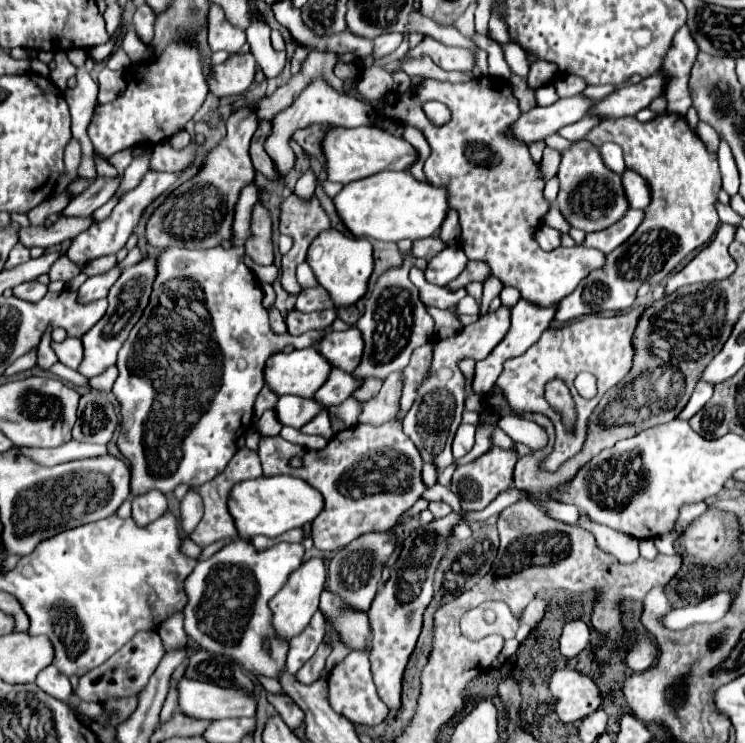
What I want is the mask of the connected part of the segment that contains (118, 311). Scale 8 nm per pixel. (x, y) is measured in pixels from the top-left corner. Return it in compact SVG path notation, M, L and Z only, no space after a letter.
M146 258L142 262L138 262L132 268L126 268L120 278L114 282L114 286L110 288L108 294L108 312L106 316L94 326L90 328L84 336L82 336L82 344L84 344L84 360L78 368L80 374L84 374L86 378L94 378L98 374L102 374L106 368L116 364L116 354L122 348L122 344L126 342L132 326L140 320L144 308L148 306L148 296L152 292L152 282L154 282L154 258Z

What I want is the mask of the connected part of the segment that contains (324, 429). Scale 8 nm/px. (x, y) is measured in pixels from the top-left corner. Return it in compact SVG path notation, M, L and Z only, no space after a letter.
M322 410L314 420L310 420L308 424L304 424L300 428L300 432L304 434L316 434L316 436L322 436L326 440L330 440L334 436L334 432L330 430L330 418L328 418L328 412Z

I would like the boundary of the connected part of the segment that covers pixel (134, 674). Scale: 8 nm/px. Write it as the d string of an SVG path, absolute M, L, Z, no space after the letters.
M150 630L150 632L136 634L108 662L104 662L102 666L90 670L88 674L84 674L74 692L82 700L90 700L90 702L104 702L110 696L134 696L134 694L140 694L146 688L148 678L154 674L154 670L156 670L162 656L164 656L164 646L162 646L162 638L158 636L158 632Z

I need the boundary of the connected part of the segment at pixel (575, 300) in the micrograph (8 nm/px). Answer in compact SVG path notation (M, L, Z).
M660 114L650 122L638 122L634 116L624 116L624 118L608 118L604 122L600 122L596 128L592 128L584 140L594 142L594 146L602 146L606 142L614 142L624 150L624 160L626 160L626 168L634 170L636 174L640 174L648 186L650 186L650 194L652 200L650 204L644 208L644 220L638 226L638 230L618 248L614 248L610 254L606 254L606 266L592 270L590 276L586 276L582 280L582 284L578 284L578 288L568 294L566 298L562 298L556 306L556 320L558 322L568 322L574 320L578 316L584 314L596 314L596 312L604 312L604 310L626 310L634 304L636 300L636 292L638 288L648 282L648 284L656 284L660 280L664 280L690 252L694 252L696 248L700 248L702 244L706 244L716 228L718 228L718 214L716 214L716 204L718 204L718 192L722 190L722 176L720 176L720 168L718 168L718 156L716 152L710 152L706 148L706 144L700 140L698 134L694 134L686 122L686 118L682 114Z

